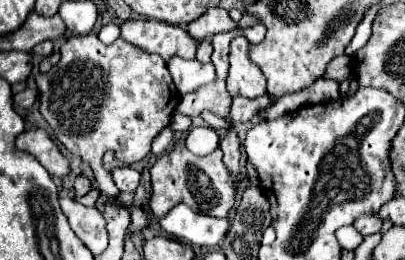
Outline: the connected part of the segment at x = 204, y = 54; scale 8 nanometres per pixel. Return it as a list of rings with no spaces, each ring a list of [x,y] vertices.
[[[210,37],[202,39],[198,43],[198,49],[196,49],[196,59],[202,61],[202,63],[210,63],[210,57],[212,57],[212,41]]]

